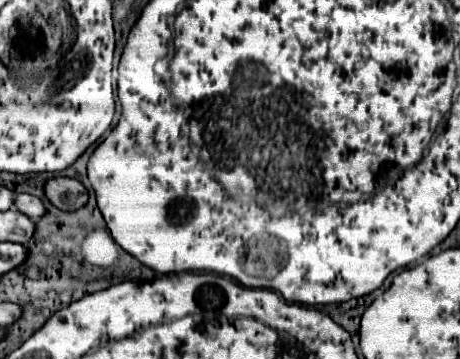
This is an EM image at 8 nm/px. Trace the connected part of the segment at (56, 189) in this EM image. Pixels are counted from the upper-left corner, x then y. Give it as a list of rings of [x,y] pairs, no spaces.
[[[57,176],[47,180],[43,186],[43,192],[49,198],[49,202],[59,210],[77,210],[89,198],[85,186],[67,176]]]

